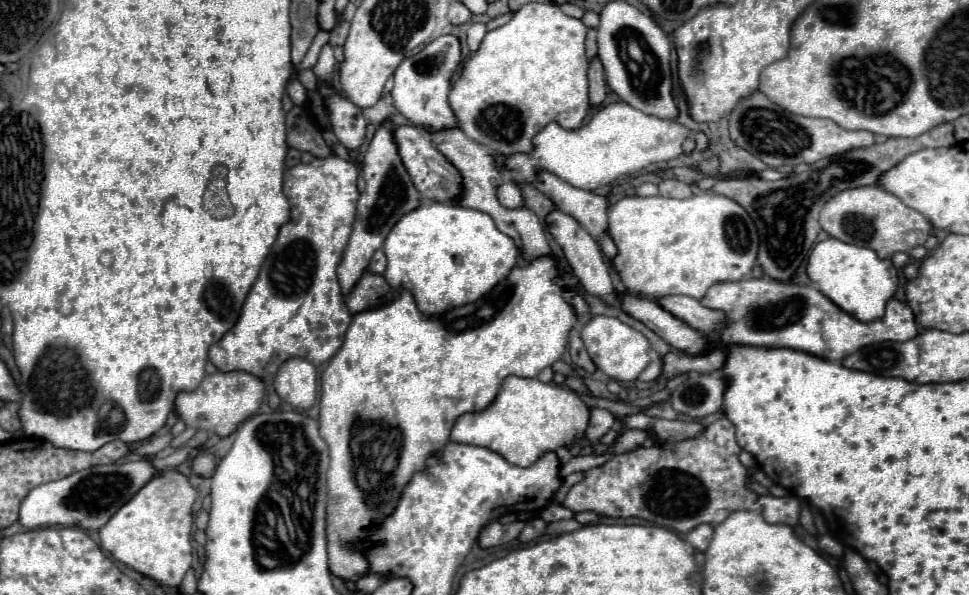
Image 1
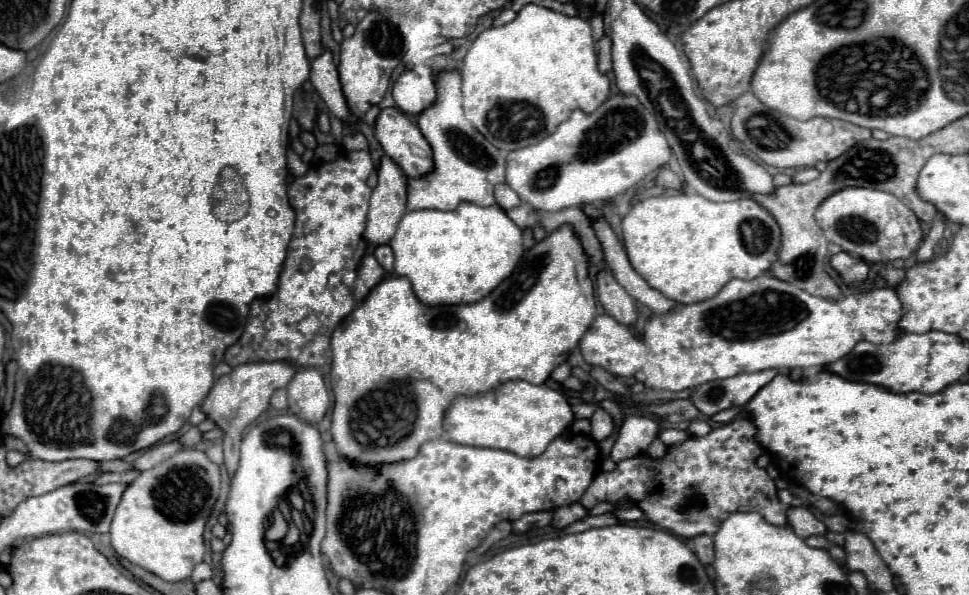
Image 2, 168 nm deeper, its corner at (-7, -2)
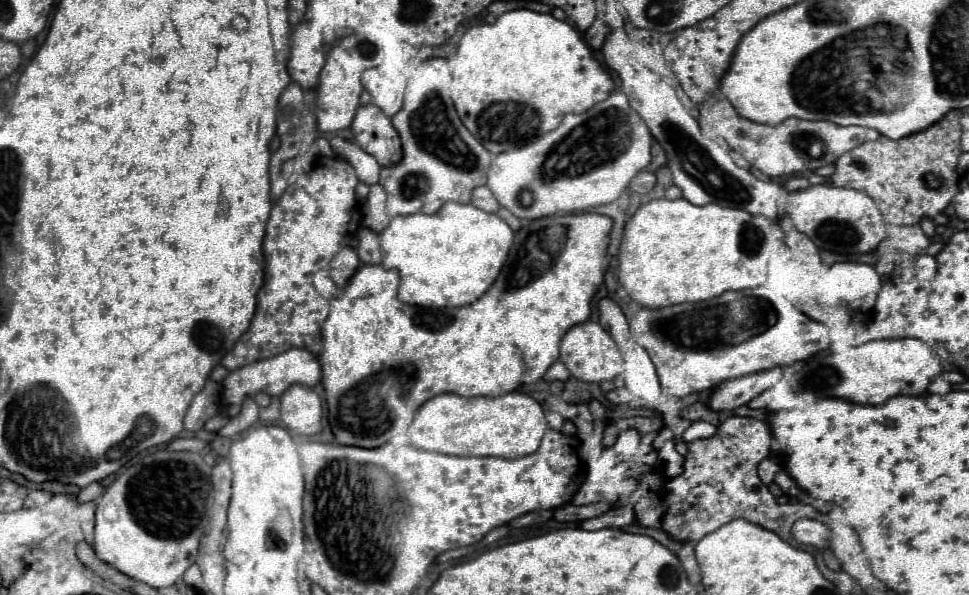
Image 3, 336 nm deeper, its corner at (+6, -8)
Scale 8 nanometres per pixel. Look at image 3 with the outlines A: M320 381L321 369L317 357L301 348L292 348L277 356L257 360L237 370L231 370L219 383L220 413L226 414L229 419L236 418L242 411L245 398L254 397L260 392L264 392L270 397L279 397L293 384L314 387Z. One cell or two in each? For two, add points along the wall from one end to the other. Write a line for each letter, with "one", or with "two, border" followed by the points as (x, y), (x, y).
A: one

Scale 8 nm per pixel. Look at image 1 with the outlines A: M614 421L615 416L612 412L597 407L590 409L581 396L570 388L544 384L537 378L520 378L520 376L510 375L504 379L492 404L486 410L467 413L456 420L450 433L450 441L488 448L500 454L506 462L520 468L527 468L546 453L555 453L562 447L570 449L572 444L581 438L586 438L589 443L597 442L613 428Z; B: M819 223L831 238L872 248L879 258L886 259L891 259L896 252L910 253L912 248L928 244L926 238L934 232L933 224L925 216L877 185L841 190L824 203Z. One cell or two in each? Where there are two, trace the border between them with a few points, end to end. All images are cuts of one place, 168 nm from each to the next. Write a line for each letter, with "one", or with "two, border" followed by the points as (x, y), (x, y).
A: two, border (591, 409), (589, 411), (589, 423), (585, 430), (586, 437)
B: one

